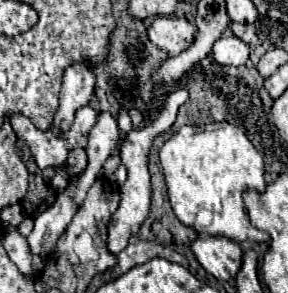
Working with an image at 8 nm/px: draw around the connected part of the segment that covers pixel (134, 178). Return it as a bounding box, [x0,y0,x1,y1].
[106,86,188,256]

